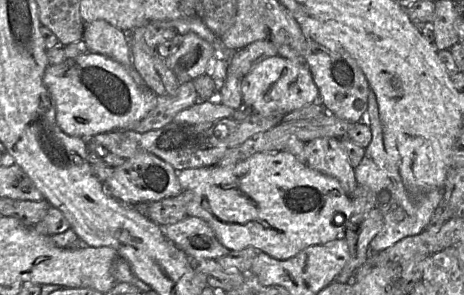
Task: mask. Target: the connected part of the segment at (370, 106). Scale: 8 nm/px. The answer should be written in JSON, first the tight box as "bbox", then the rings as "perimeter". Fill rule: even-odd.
{"bbox":[354,88,443,253],"perimeter":[[[370,88],[368,94],[366,123],[370,127],[372,139],[364,148],[365,153],[360,164],[354,168],[354,175],[358,185],[369,188],[376,197],[376,208],[383,216],[382,229],[371,240],[369,248],[373,253],[381,252],[399,240],[421,233],[431,224],[431,218],[438,207],[443,191],[434,189],[419,197],[412,197],[406,190],[398,167],[388,155],[384,147],[383,126],[380,119],[379,107],[374,91]]]}

